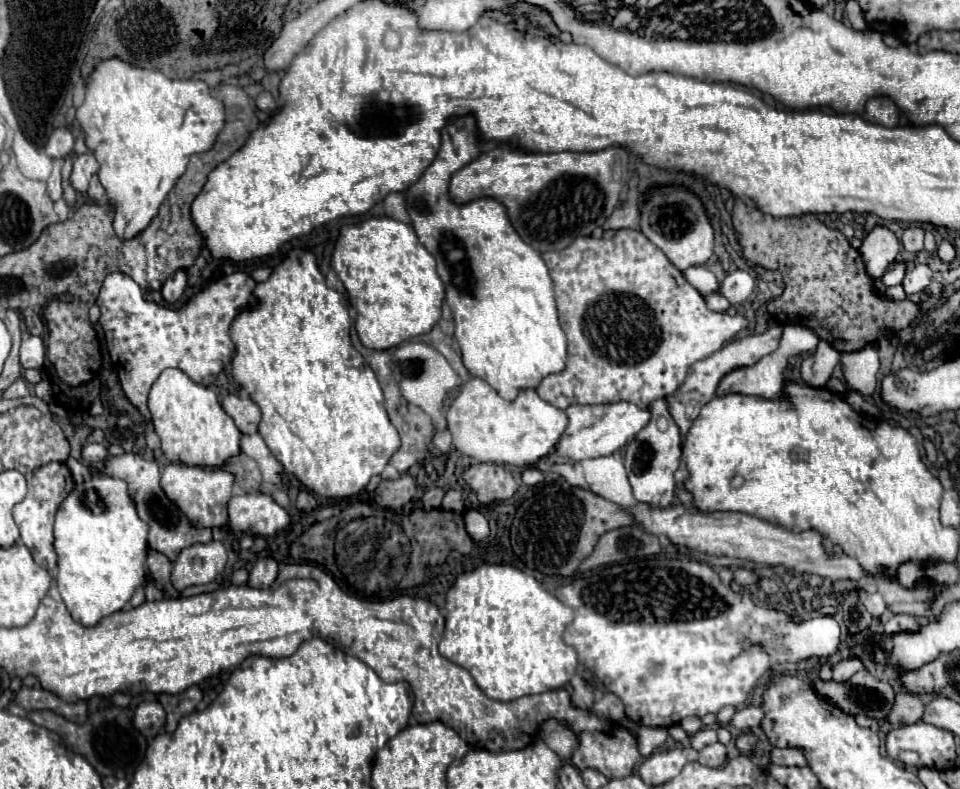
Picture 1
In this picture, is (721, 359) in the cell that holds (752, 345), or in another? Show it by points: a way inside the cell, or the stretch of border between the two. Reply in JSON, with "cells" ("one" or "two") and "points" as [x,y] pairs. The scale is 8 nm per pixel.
{"cells":"one","points":[[737,353]]}

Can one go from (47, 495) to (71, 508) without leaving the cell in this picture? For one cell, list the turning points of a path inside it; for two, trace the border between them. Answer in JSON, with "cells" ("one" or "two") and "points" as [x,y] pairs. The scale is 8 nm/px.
{"cells":"two","points":[[54,572],[57,570],[58,562],[57,551],[54,545],[56,513],[63,500],[69,496],[76,486]]}

